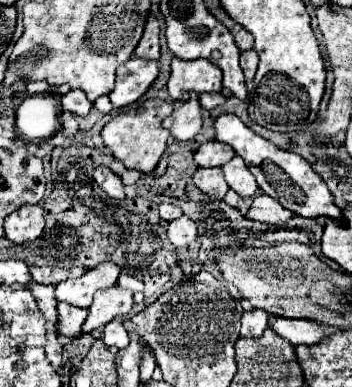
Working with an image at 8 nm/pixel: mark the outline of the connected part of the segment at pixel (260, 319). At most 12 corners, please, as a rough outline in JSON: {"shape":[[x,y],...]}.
{"shape":[[242,313],[242,337],[260,337],[268,327],[268,313]]}

